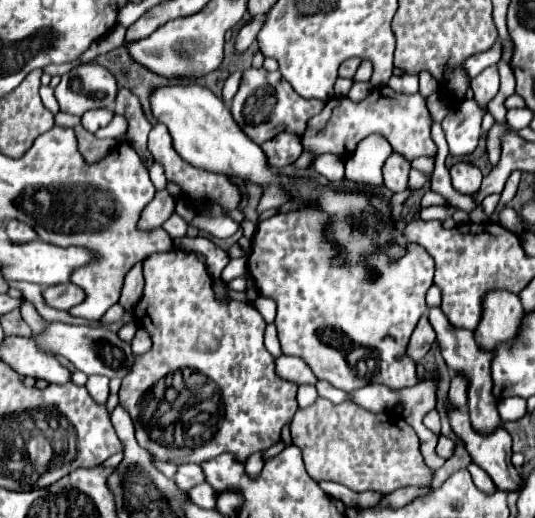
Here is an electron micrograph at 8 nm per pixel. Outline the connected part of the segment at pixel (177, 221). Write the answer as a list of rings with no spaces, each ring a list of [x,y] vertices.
[[[173,213],[165,223],[163,223],[163,229],[171,235],[171,239],[177,239],[177,237],[183,237],[185,233],[187,233],[187,221],[181,217],[181,215],[177,215],[177,213]]]

